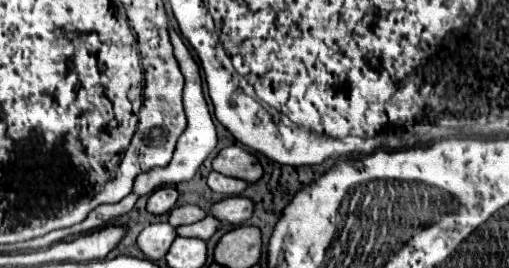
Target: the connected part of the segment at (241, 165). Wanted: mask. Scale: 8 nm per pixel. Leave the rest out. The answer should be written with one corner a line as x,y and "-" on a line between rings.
230,146
220,150
220,154
214,158
212,168
220,174
228,174
246,182
256,182
262,178
262,166
254,154
240,146

